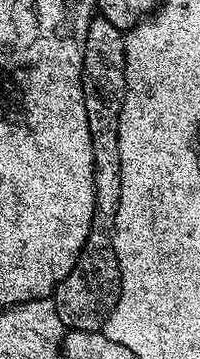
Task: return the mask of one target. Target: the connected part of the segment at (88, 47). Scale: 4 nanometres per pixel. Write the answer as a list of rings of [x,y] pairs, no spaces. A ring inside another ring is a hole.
[[[102,17],[91,20],[87,40],[83,42],[83,92],[85,93],[85,109],[89,117],[89,129],[91,130],[91,144],[95,150],[95,209],[91,232],[65,281],[61,281],[53,292],[55,308],[61,317],[64,328],[73,331],[98,331],[103,323],[113,313],[113,309],[119,300],[119,286],[121,285],[121,273],[117,253],[113,249],[111,231],[115,228],[115,214],[119,197],[117,184],[119,182],[119,166],[121,157],[118,150],[112,149],[113,135],[107,132],[107,127],[118,128],[119,114],[123,108],[125,97],[125,35],[117,29],[117,25],[109,25]]]

